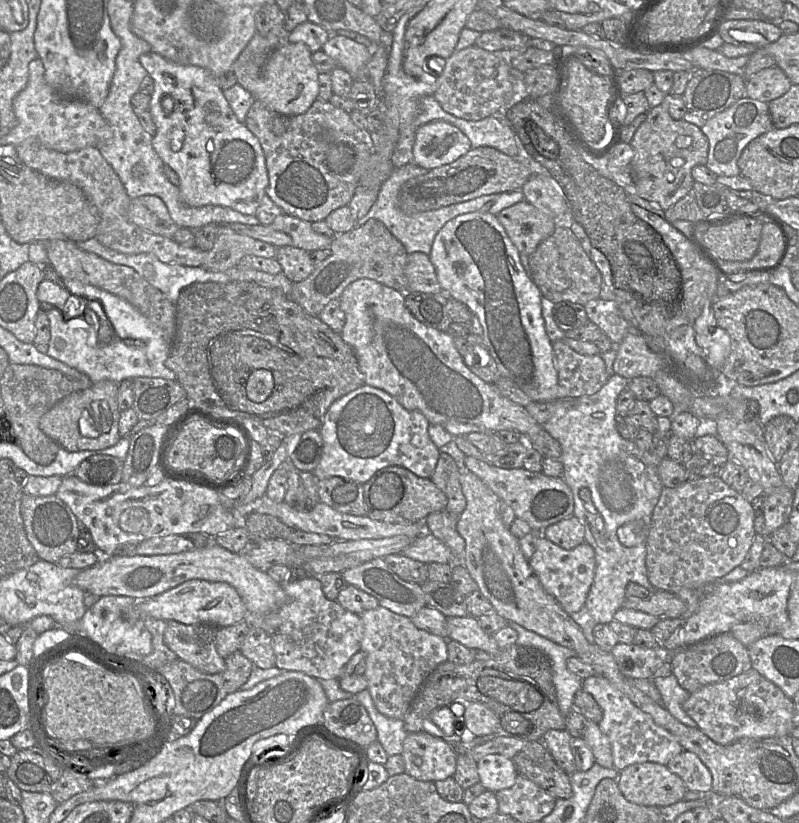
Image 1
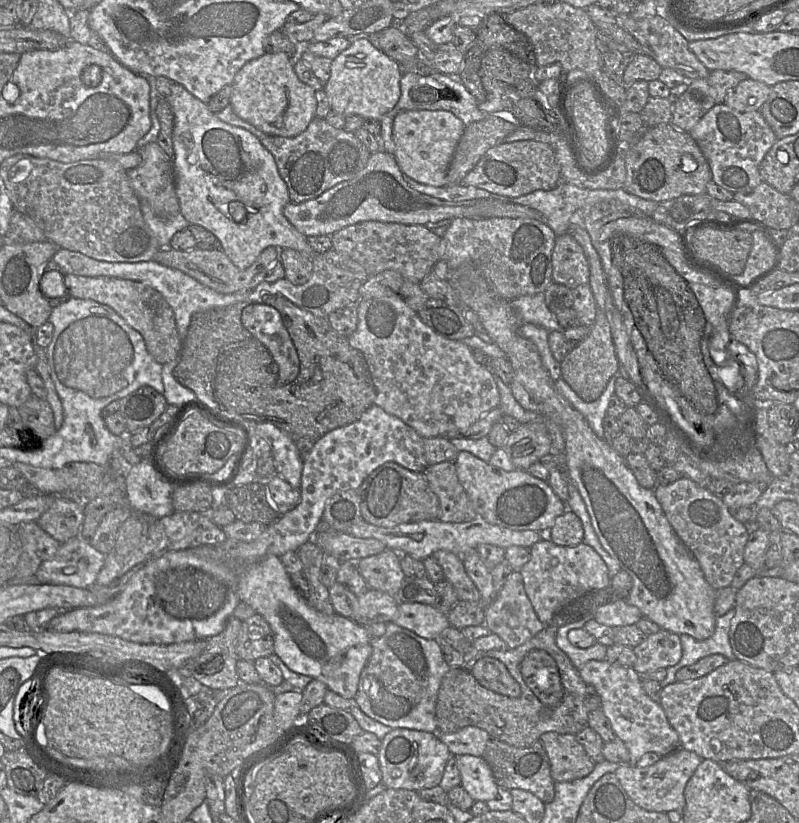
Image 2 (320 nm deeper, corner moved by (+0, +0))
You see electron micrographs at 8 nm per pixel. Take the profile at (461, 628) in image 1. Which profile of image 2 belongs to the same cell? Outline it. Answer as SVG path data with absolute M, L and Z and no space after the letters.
M399 603L392 622L425 639L438 639L441 632L450 626L447 614L433 605L422 603Z

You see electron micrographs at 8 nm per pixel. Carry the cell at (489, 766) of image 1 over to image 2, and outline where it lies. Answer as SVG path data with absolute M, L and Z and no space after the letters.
M455 755L461 775L461 786L475 801L487 802L498 791L492 772L482 756Z

